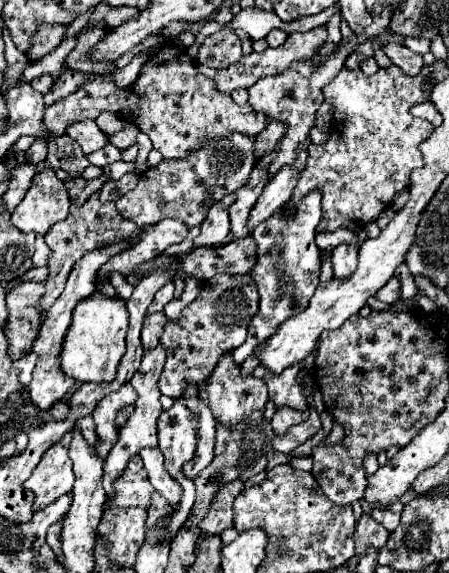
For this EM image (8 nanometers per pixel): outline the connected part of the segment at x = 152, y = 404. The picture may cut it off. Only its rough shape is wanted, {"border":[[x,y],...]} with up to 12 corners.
{"border":[[166,350],[144,352],[130,384],[134,412],[118,432],[104,464],[104,490],[144,446],[158,446],[162,414],[158,378]]}

